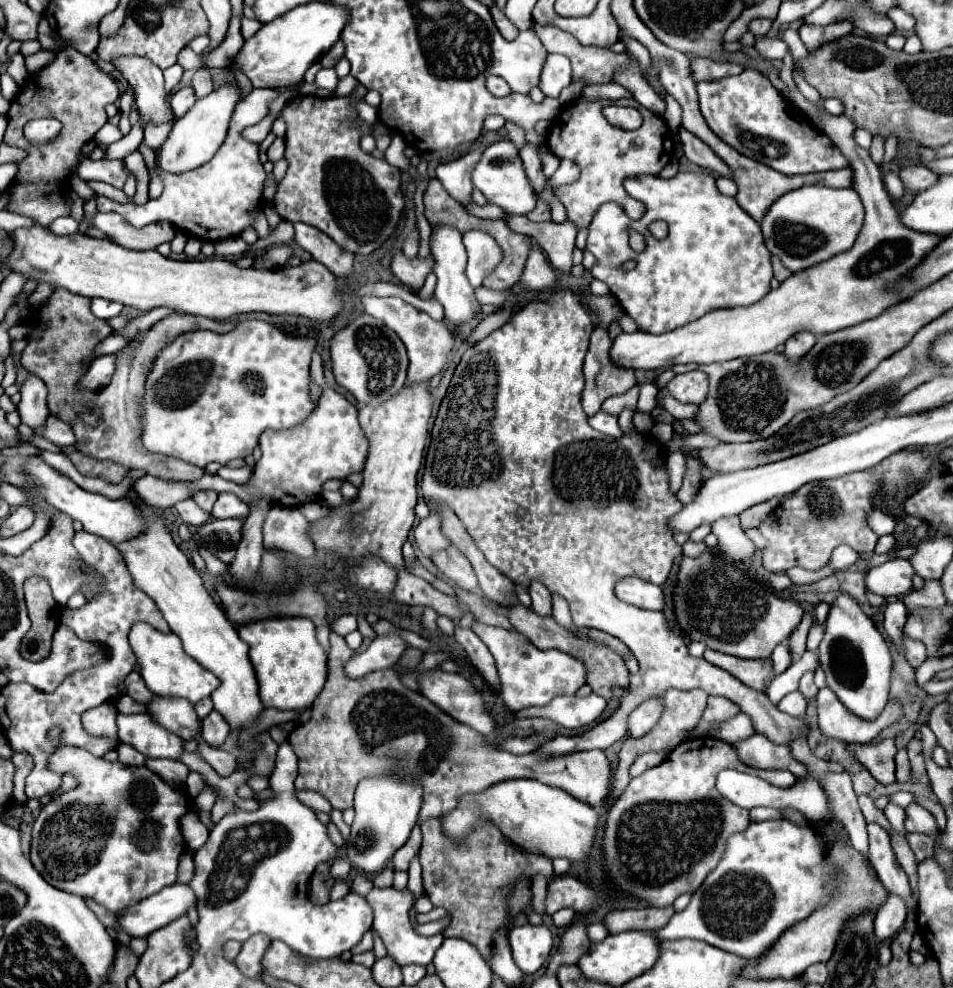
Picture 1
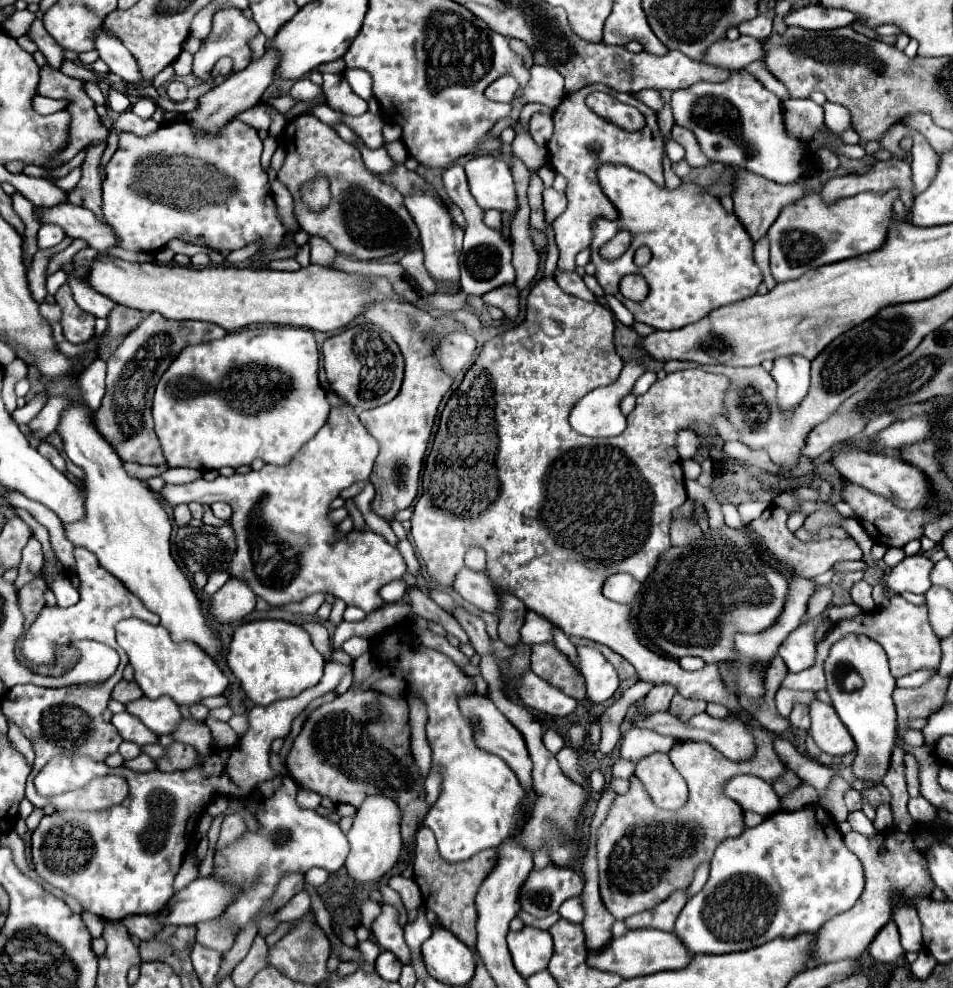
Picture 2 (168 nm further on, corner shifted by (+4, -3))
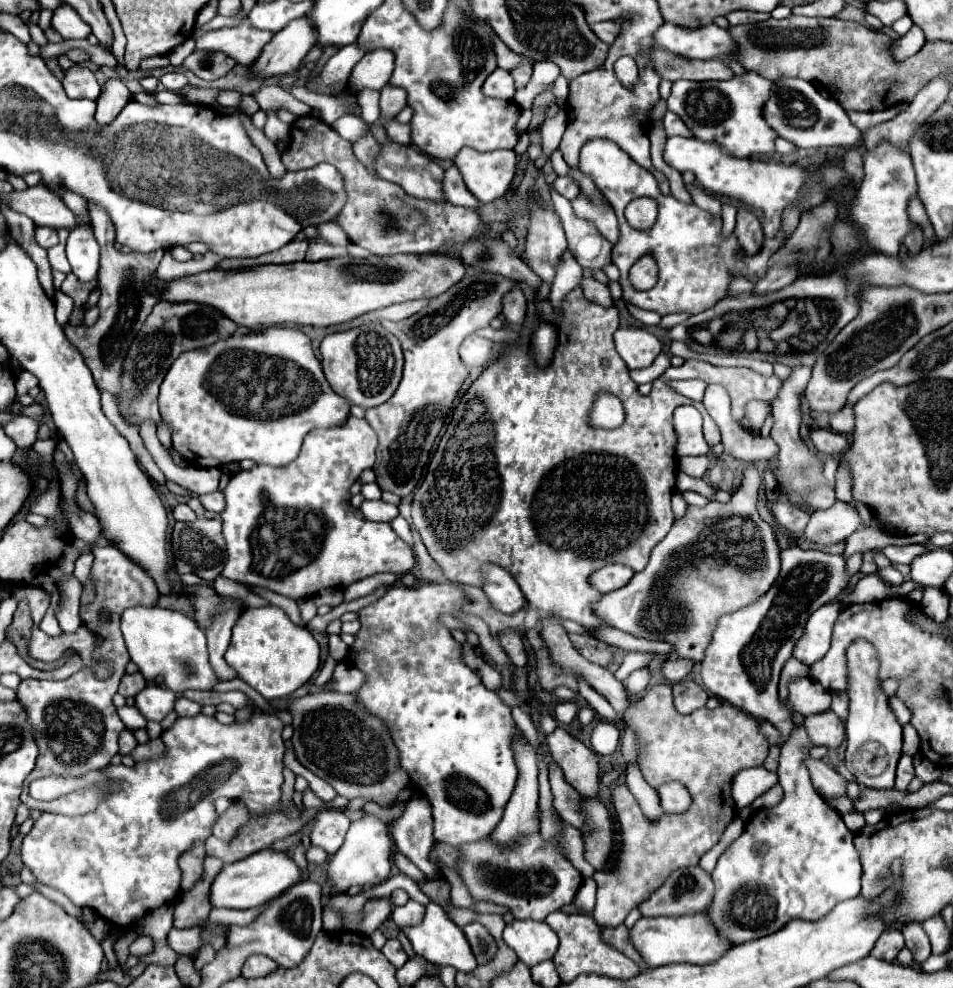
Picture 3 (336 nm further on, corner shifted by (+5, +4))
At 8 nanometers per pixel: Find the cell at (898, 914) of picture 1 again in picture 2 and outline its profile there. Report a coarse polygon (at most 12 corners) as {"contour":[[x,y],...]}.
{"contour":[[893,920],[877,932],[869,954],[895,964],[903,948]]}

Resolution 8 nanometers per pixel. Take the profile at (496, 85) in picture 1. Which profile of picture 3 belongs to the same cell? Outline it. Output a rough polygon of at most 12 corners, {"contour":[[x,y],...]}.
{"contour":[[496,69],[482,85],[492,99],[514,99],[514,79]]}

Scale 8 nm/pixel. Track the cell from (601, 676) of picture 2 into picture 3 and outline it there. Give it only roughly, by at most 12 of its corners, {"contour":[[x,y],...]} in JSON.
{"contour":[[629,652],[616,671],[624,681],[652,659],[650,653]]}

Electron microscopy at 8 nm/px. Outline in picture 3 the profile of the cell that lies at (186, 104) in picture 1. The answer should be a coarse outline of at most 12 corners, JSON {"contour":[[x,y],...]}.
{"contour":[[166,73],[160,77],[168,91],[180,91],[188,85],[186,75]]}

